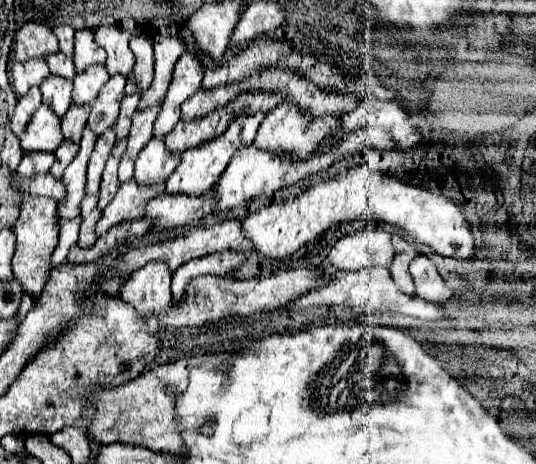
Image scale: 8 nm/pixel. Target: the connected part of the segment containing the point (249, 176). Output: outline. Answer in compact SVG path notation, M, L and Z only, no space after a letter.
M255 144L243 146L233 154L225 174L217 182L217 188L215 188L217 190L217 208L215 210L217 212L231 210L243 202L251 200L253 196L273 196L273 192L287 188L287 186L293 186L293 184L305 180L307 176L311 176L313 172L327 169L336 160L336 152L332 151L319 157L309 156L305 160L297 160L289 154L273 154L269 150L261 150Z

